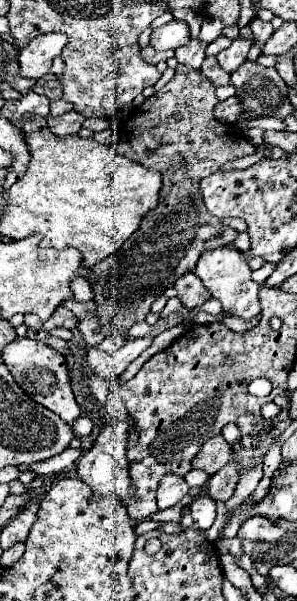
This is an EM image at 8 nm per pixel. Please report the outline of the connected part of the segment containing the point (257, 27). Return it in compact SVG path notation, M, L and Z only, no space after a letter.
M255 17L255 19L251 21L251 31L253 31L253 39L255 39L255 41L265 43L265 41L271 37L273 27L271 27L271 23L265 23L265 21L261 21L259 17Z

